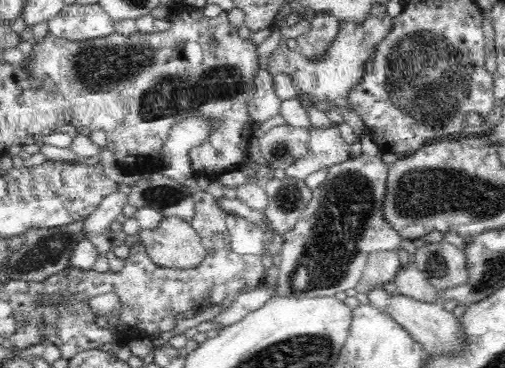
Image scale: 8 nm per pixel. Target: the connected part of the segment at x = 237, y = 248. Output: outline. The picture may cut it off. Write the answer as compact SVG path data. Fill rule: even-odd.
M228 212L226 226L235 253L266 255L266 232L246 218Z

